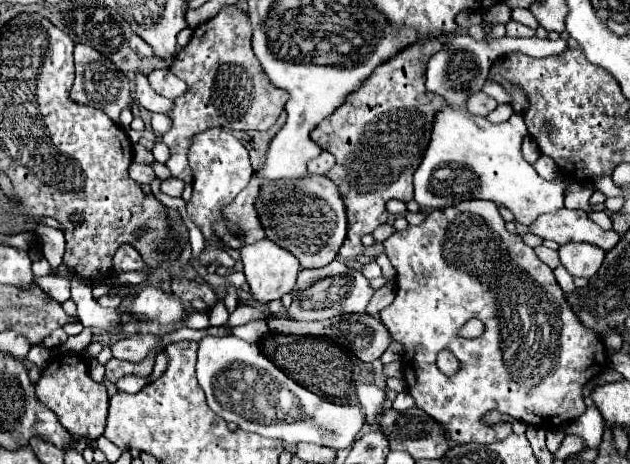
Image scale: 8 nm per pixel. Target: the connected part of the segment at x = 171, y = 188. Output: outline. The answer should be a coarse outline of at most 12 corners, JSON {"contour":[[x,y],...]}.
{"contour":[[174,175],[162,181],[162,193],[180,197],[184,181]]}

